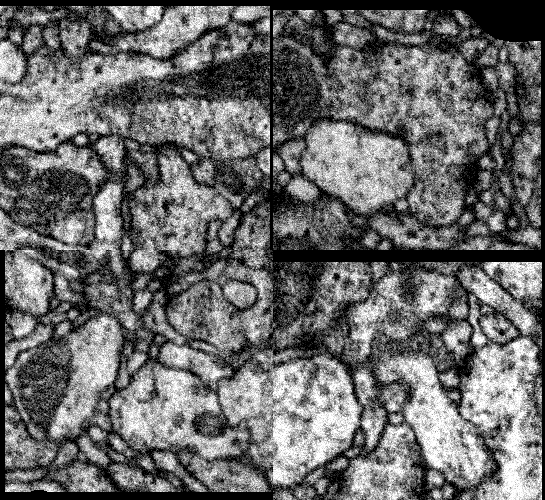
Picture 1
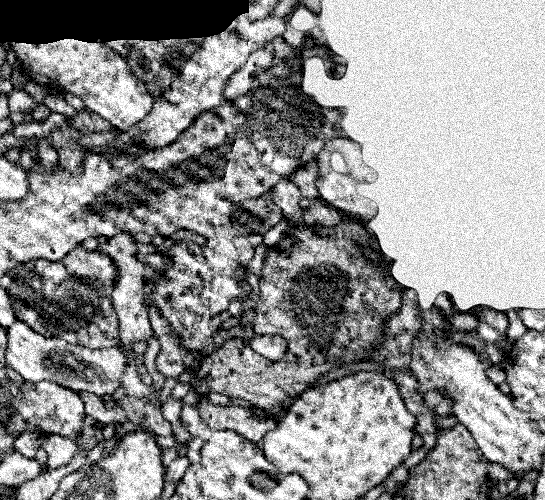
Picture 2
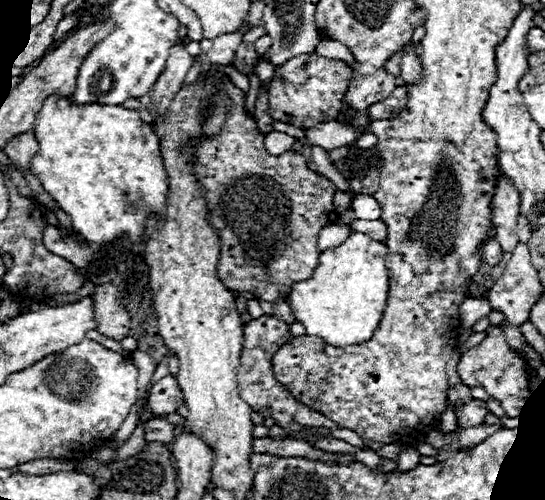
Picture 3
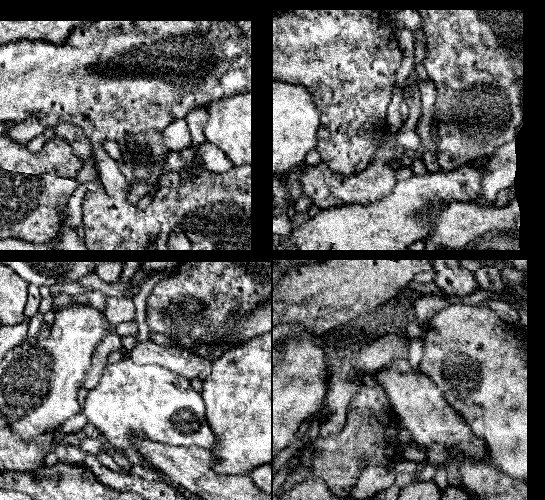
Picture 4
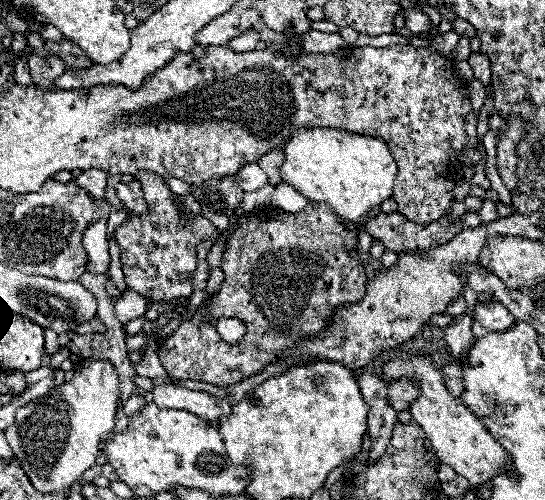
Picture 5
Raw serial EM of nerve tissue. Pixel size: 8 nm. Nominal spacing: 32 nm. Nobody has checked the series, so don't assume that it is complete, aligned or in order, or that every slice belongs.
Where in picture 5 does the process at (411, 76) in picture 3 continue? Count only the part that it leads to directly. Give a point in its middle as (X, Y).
(94, 182)

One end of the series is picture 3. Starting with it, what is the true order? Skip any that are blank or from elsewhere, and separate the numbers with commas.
3, 4, 5, 1, 2

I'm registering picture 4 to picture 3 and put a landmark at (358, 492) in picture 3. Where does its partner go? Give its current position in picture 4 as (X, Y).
(453, 58)

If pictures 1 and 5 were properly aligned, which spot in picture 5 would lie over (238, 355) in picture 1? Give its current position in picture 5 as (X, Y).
(235, 390)

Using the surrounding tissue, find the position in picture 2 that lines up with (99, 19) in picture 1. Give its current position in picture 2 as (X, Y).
(89, 120)

